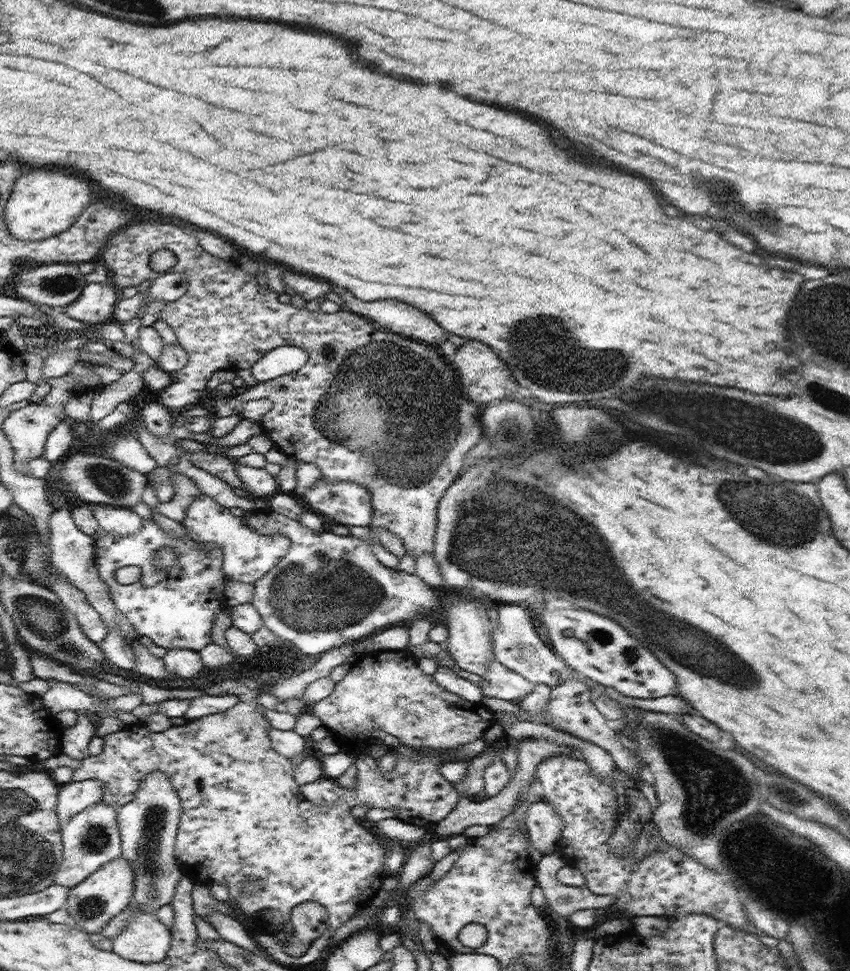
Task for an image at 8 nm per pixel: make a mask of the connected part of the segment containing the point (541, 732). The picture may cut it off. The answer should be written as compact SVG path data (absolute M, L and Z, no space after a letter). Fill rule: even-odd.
M517 720L511 722L503 728L505 736L511 736L515 740L547 740L559 746L567 746L571 744L575 750L579 750L579 756L589 764L591 772L595 776L599 776L601 780L607 780L609 784L613 782L613 770L617 768L617 764L613 762L613 756L603 750L601 746L595 746L591 742L579 740L567 732L561 732L553 726L547 724L537 724L537 722L527 722L527 720Z

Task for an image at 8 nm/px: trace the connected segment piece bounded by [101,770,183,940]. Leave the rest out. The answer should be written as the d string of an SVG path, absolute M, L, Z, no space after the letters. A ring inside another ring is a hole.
M151 772L149 780L143 782L141 792L137 794L135 802L123 806L119 810L119 828L123 836L123 858L127 858L135 870L135 898L131 906L119 914L119 918L113 918L105 930L101 932L105 938L115 940L117 936L123 936L123 932L129 928L131 918L137 912L157 914L163 906L171 904L175 896L177 882L181 880L181 868L175 858L175 840L177 840L177 828L179 828L179 816L181 816L181 800L171 784L171 780L163 772Z

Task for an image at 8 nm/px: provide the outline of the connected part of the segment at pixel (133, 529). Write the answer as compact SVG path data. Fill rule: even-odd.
M97 506L97 518L103 526L103 530L117 534L117 536L135 536L139 530L143 530L145 518L135 512L133 508L121 508L121 506Z

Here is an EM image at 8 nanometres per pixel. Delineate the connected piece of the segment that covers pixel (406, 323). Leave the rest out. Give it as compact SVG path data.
M283 272L283 286L285 288L293 288L295 294L299 294L305 302L309 300L315 300L317 296L325 294L325 292L337 292L341 298L343 298L343 308L353 312L353 314L359 314L359 316L367 316L367 320L371 324L375 324L377 328L385 330L385 332L393 332L393 334L401 334L401 336L411 336L411 340L423 340L423 344L429 344L429 346L435 346L439 348L443 342L447 342L447 332L437 326L431 318L427 318L427 314L423 314L421 310L415 310L413 306L407 306L405 302L391 302L391 300L379 300L379 302L361 302L357 298L353 298L353 294L349 294L349 290L343 290L339 286L331 286L329 282L319 282L317 278L307 278L303 274L295 274L295 272Z

